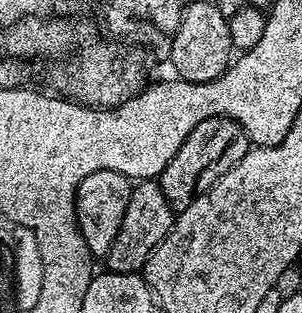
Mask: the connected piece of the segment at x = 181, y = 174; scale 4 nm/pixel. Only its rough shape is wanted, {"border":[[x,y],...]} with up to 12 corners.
{"border":[[206,117],[158,177],[173,212],[186,210],[246,157],[230,117]]}

